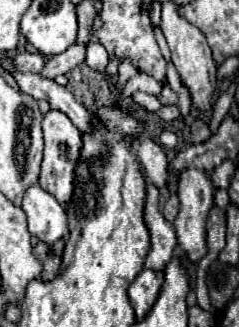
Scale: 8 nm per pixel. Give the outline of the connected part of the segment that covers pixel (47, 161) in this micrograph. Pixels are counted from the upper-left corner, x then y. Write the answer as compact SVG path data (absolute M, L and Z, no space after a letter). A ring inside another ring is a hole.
M49 110L43 118L43 136L45 136L45 152L43 152L39 184L43 190L53 194L61 206L67 206L73 192L75 162L79 158L81 134L79 130L75 130L75 124L71 122L71 118L67 118L67 114L63 114L61 110Z

